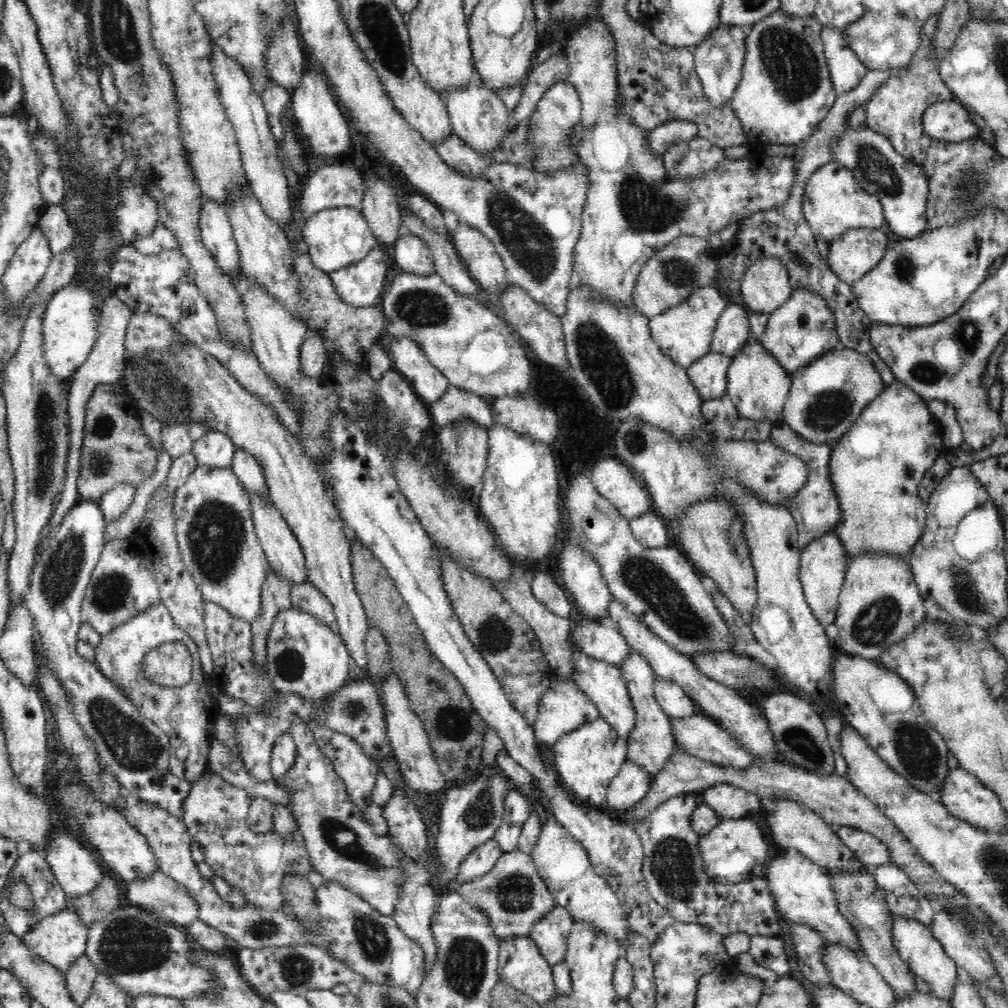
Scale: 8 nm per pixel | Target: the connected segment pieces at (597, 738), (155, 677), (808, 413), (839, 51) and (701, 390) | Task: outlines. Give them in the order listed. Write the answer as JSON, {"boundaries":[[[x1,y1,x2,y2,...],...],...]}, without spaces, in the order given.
{"boundaries":[[[602,717,564,734,550,748,554,754,554,768,564,790,586,808,603,810,612,778,627,760,627,741]],[[166,642,146,654,142,669,158,685,182,687,191,681,193,660,185,644]],[[843,347,820,355,791,375,791,389,783,408,782,422,798,437,816,445,827,443,830,449,886,387,878,369,865,354]],[[824,26,821,30,825,57,837,96,859,86,869,68,864,66,856,53,849,47,840,29]],[[710,352,687,368,689,379,702,400,708,401,726,395,731,362,731,357]]]}

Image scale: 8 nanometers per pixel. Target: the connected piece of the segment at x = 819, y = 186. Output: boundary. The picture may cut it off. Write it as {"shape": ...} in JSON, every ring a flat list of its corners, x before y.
{"shape":[[832,161,814,170,804,186,802,198,803,214,812,229,814,238,821,236,827,243,838,238,846,229,885,228,886,218,881,200,874,194,868,194,856,181,854,173,838,161]]}

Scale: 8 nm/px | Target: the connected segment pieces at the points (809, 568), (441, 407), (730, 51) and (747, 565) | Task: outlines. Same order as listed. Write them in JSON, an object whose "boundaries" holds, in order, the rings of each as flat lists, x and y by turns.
{"boundaries":[[[828,532,824,538,817,538,801,549,800,580,808,606,812,609,819,623,826,627,835,622,839,594,845,581,850,559,846,555,842,541,833,533]],[[449,384,446,394,442,394,442,398,438,398,438,402,431,406,431,419,443,431,456,423,470,421,478,423,478,427,484,427,489,432,495,424,489,405,490,400]],[[724,26,715,28,693,50,695,69,702,83,705,98,712,106,722,106,733,98,736,87,740,83,746,52,747,29,740,26]],[[714,496,704,499,686,508,686,512,680,518,680,526,678,540,682,542,682,552,690,560,690,563,698,571,699,574,710,576,719,586,719,589,730,600,733,607,740,614,752,613,757,603,757,584,756,584,756,571,750,559,749,546,743,534,743,524,741,518,735,513,734,503]]]}

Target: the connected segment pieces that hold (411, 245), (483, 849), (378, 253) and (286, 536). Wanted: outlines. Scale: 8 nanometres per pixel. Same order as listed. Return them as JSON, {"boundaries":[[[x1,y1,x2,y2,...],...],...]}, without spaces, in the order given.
{"boundaries":[[[402,233,395,240,395,262,403,272,428,275,436,273,430,247,417,236]],[[494,837,490,838,484,844,477,846,462,861,456,880,458,883,467,883,485,875,496,864,502,853]],[[375,247,350,266,330,272,332,284,339,297,356,307,375,306,382,296,386,282,386,257,383,247]],[[249,494,249,496,250,501,252,501,251,509,255,531,271,568,280,577,290,581,290,586,297,585,302,581,308,581,306,558,304,553,302,553,301,544,292,532,289,524,285,521,285,518,281,515,281,512,273,505,271,500,256,494]]]}

